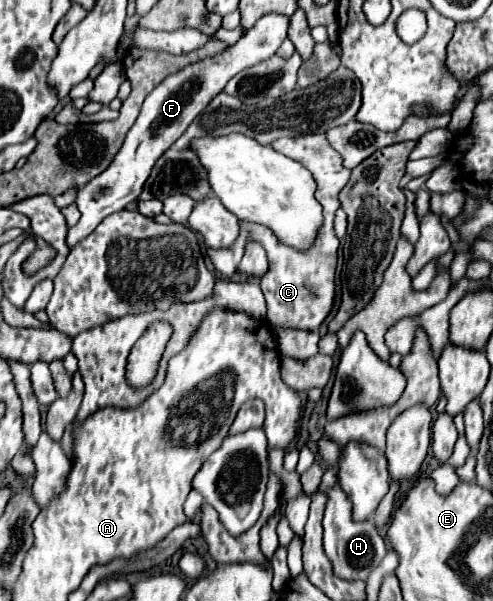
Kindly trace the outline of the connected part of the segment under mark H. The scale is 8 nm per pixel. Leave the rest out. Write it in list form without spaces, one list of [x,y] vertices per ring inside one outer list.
[[[330,488],[328,492],[328,504],[324,512],[324,550],[330,558],[336,576],[344,580],[362,580],[366,582],[372,568],[378,568],[380,560],[386,556],[386,540],[382,538],[380,530],[374,526],[374,522],[354,522],[352,520],[352,504],[348,496],[340,488]]]

